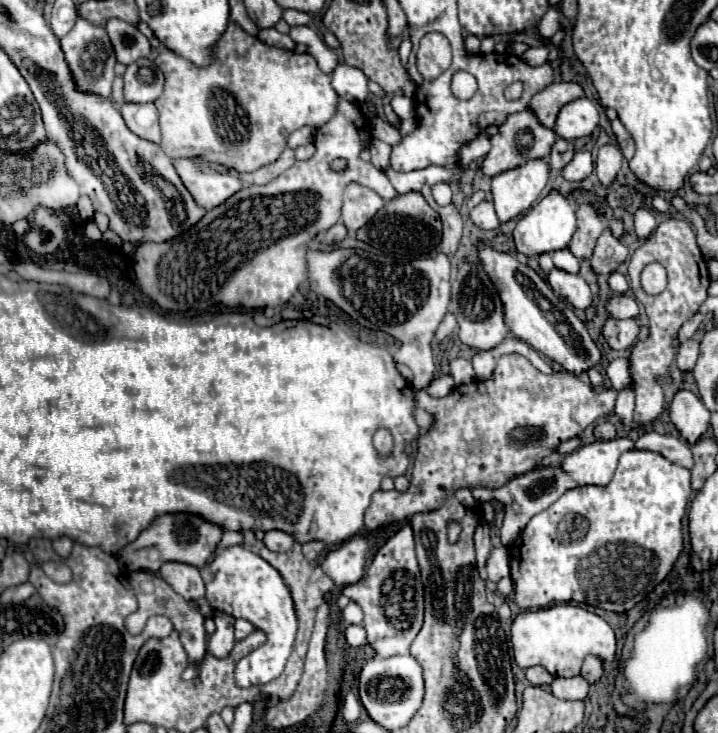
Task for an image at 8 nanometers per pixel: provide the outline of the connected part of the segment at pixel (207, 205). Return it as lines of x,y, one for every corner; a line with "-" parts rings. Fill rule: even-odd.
176,160
176,170
184,182
184,186
188,188
188,192
192,194
192,198
196,200
198,206
202,206
204,210
212,210
216,206
220,206
222,202
226,202
230,196
234,196
244,182
228,172
216,172
216,170
208,170
208,166
196,166
190,160

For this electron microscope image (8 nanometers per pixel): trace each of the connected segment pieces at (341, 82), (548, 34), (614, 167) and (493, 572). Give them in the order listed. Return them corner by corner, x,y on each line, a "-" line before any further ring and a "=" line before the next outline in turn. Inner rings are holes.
338,64
334,68
332,88
340,94
340,98
346,98
354,104
362,104
368,96
366,74
354,66
348,66
348,64
=
550,6
548,12
544,14
544,18
538,24
538,32
542,40
550,40
554,36
554,32
560,26
560,6
=
608,144
608,146
602,146
600,152
598,152
598,158
596,158
596,176
602,184
612,184
618,170
620,170
620,164
622,164
622,154
616,146
=
496,546
486,562
488,578
492,582
498,582
504,576
510,576
510,558
508,558
508,548
506,546

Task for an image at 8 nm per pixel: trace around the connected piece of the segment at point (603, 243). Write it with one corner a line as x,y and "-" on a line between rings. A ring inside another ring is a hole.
606,228
594,246
590,268
596,276
610,274
626,260
626,256
628,256
628,248
622,242
618,242
618,238
612,236
610,228

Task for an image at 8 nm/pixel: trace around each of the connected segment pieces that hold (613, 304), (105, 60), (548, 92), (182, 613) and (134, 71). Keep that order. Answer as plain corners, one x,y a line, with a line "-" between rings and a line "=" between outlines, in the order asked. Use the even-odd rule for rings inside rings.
612,296
606,302
606,310
610,312
612,318
636,318
638,316
638,302
632,296
=
84,18
76,20
76,26
60,40
64,58
68,62
70,74
74,78
74,86
80,92
86,94
96,94
102,98
108,98
112,92
112,82
114,82
114,64
116,64
116,56
110,44
110,38
106,34
104,28
92,26
90,22
86,22
=
554,82
540,90
536,96
532,96
528,108
534,112
542,126
554,128
560,108
580,96
584,96
584,92
576,82
=
138,570
138,572
132,572
128,580
130,580
130,586
136,592
136,598
138,598
140,606
138,606
138,610
134,614
130,614
124,620
126,630
130,634
140,634
144,630
144,624
146,624
146,620
150,616
162,614
162,616
170,618
170,622
174,624
174,630
180,634
180,640
182,640
182,644
186,648
186,654
188,654
190,662
200,664
200,660
206,654
206,644
208,644
208,634
204,630
204,616
190,602
186,602
184,598
180,598
158,574
152,574
152,572
146,572
146,570
=
148,58
132,62
122,74
122,80
124,80
124,100
132,104
154,102
162,94
164,86
162,72

